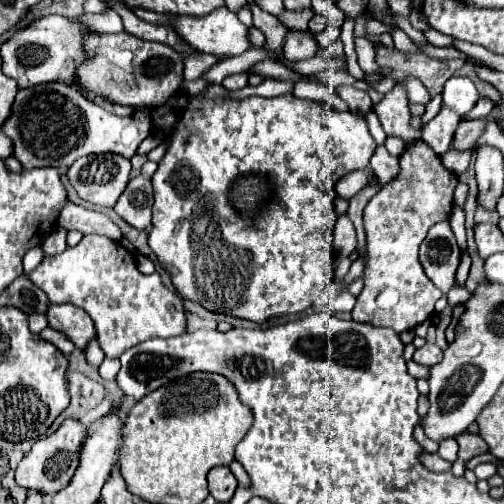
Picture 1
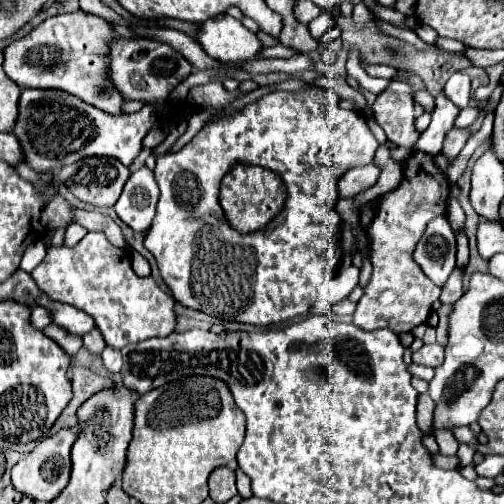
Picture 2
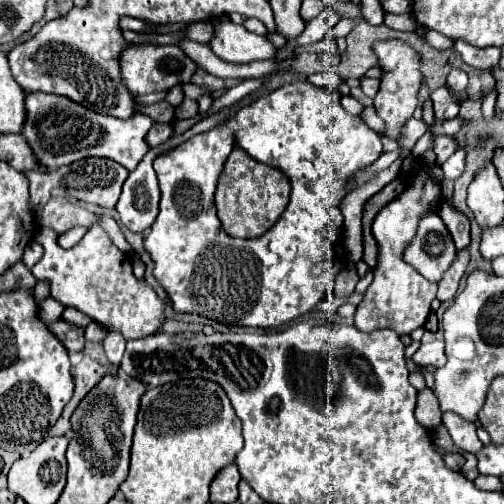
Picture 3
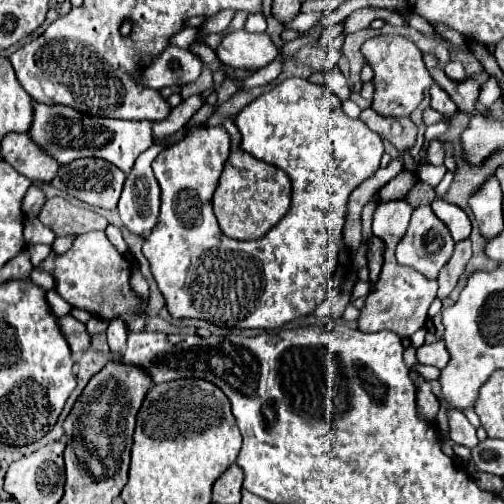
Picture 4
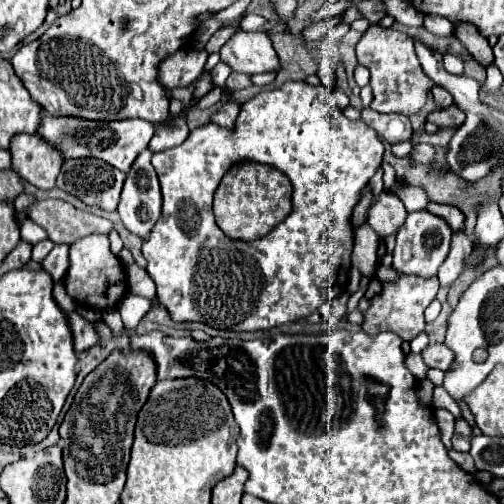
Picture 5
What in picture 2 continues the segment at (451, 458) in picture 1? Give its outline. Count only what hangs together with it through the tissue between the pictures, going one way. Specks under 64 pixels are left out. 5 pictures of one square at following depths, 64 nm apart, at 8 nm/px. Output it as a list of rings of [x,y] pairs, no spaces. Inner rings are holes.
[[[436,430],[438,434],[434,436],[438,446],[440,446],[440,454],[442,456],[454,456],[457,453],[459,443],[449,430]]]

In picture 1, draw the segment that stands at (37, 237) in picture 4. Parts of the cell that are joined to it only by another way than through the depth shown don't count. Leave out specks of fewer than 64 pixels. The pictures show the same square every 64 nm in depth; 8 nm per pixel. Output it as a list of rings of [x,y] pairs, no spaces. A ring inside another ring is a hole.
[[[84,236],[78,246],[66,248],[62,254],[44,258],[38,268],[34,268],[30,274],[26,274],[32,284],[36,284],[40,290],[46,292],[48,300],[52,304],[74,304],[88,312],[88,316],[94,320],[98,344],[104,350],[108,358],[120,358],[128,348],[150,340],[150,338],[170,338],[180,336],[188,328],[188,318],[184,310],[184,300],[176,292],[170,292],[164,284],[158,272],[146,276],[138,270],[134,256],[116,240],[108,236]]]

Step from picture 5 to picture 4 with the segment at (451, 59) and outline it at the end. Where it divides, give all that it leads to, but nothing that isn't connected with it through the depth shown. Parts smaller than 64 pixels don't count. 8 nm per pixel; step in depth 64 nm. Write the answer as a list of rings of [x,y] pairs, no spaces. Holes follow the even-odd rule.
[[[450,62],[448,66],[446,66],[446,76],[450,78],[450,80],[454,80],[454,82],[464,82],[468,76],[466,76],[466,72],[464,72],[464,66],[460,64],[460,62]]]

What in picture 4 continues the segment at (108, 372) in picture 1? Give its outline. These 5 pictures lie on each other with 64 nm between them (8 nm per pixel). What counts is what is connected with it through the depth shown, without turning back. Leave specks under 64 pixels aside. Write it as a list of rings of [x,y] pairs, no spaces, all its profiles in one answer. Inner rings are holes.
[[[112,320],[108,324],[108,330],[106,330],[106,336],[108,336],[108,346],[110,346],[110,352],[120,358],[120,354],[124,352],[126,348],[126,328],[124,328],[124,322],[122,320]]]

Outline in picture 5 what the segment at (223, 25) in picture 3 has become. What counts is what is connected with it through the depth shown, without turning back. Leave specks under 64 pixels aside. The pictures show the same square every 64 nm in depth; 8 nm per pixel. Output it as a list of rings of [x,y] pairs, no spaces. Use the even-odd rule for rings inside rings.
[[[236,32],[220,50],[220,60],[234,72],[260,74],[278,70],[280,62],[266,32]]]

